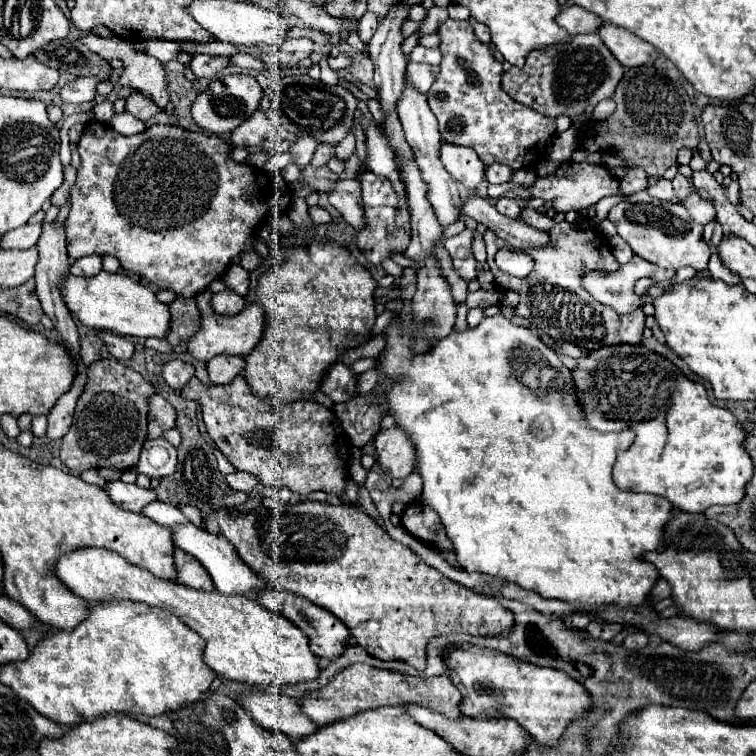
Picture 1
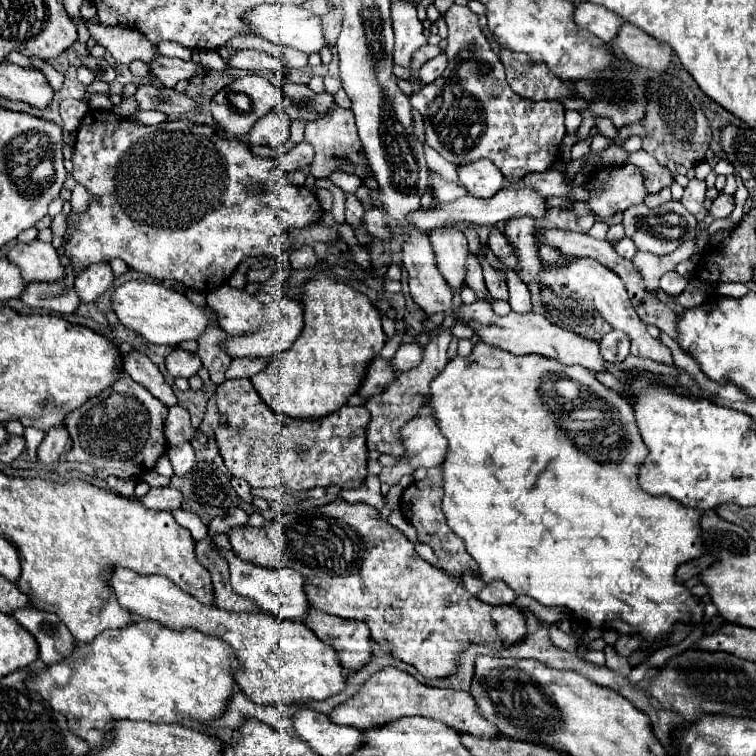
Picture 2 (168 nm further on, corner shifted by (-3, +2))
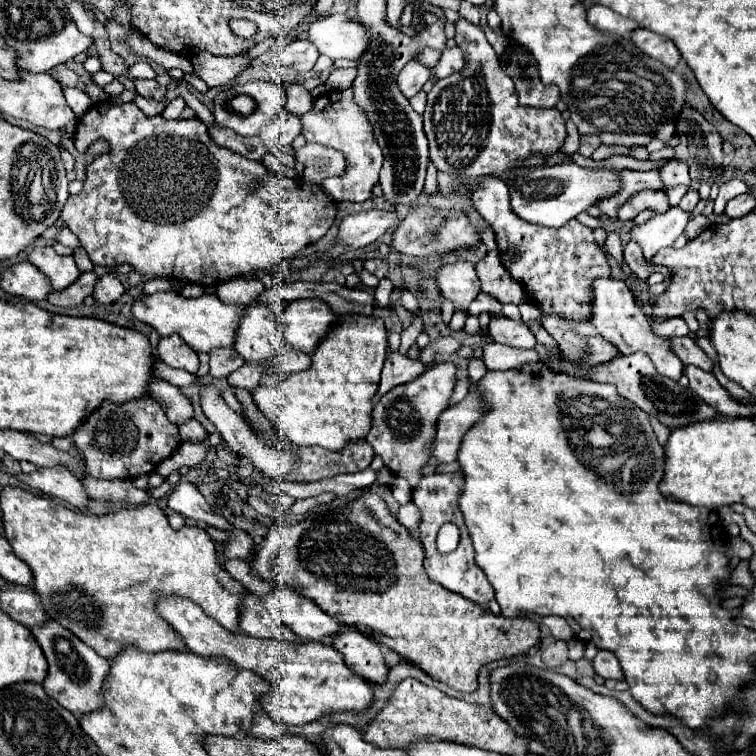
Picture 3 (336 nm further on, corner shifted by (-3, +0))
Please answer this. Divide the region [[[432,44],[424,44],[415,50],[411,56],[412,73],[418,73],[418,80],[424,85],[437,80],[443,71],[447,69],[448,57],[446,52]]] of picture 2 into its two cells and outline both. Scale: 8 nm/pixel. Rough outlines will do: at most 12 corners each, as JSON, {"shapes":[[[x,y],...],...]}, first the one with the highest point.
{"shapes":[[[424,44],[411,56],[412,73],[441,53],[441,48]],[[441,51],[423,65],[418,80],[431,84],[447,69],[447,54]]]}

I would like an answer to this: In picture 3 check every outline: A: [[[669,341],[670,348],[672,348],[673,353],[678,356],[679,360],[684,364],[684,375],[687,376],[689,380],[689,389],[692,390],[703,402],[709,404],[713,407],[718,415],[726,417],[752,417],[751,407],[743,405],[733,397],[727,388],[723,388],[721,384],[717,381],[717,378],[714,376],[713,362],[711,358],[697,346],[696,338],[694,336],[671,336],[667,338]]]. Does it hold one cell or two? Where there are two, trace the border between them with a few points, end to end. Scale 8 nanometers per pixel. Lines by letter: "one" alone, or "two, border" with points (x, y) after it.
A: two, border (684, 366), (691, 364), (711, 372)

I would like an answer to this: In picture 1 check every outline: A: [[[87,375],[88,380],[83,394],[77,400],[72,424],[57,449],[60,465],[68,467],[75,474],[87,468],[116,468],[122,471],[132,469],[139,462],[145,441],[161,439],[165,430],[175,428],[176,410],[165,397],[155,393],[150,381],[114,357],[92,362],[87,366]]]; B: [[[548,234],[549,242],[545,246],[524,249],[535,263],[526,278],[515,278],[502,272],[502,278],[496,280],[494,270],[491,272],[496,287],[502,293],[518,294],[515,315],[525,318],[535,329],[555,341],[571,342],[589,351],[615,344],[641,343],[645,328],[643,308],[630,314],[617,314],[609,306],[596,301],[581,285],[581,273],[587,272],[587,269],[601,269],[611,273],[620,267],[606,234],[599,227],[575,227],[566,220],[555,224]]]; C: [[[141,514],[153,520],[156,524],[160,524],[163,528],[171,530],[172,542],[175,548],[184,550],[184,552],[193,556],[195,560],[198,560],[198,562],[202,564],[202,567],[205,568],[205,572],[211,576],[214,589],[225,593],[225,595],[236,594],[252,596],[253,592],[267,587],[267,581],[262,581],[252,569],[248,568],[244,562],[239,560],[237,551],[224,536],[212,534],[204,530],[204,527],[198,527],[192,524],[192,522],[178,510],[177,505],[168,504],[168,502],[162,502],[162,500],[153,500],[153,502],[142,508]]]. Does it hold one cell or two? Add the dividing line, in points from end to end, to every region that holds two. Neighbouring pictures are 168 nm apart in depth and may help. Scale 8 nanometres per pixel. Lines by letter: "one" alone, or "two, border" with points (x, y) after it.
A: two, border (154, 393), (146, 400), (148, 409), (146, 422), (147, 440)
B: one
C: one

